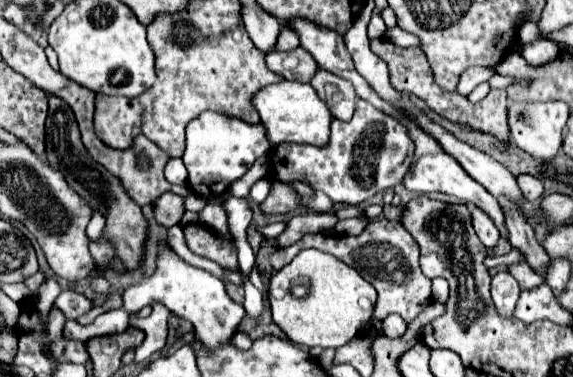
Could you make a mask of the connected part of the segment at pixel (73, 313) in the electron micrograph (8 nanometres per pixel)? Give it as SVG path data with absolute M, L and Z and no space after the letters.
M64 290L64 292L56 298L54 306L58 306L58 308L66 314L66 318L70 318L70 320L78 320L80 316L84 316L86 312L92 310L94 300L88 300L88 298L86 298L84 294L80 294L80 292Z

